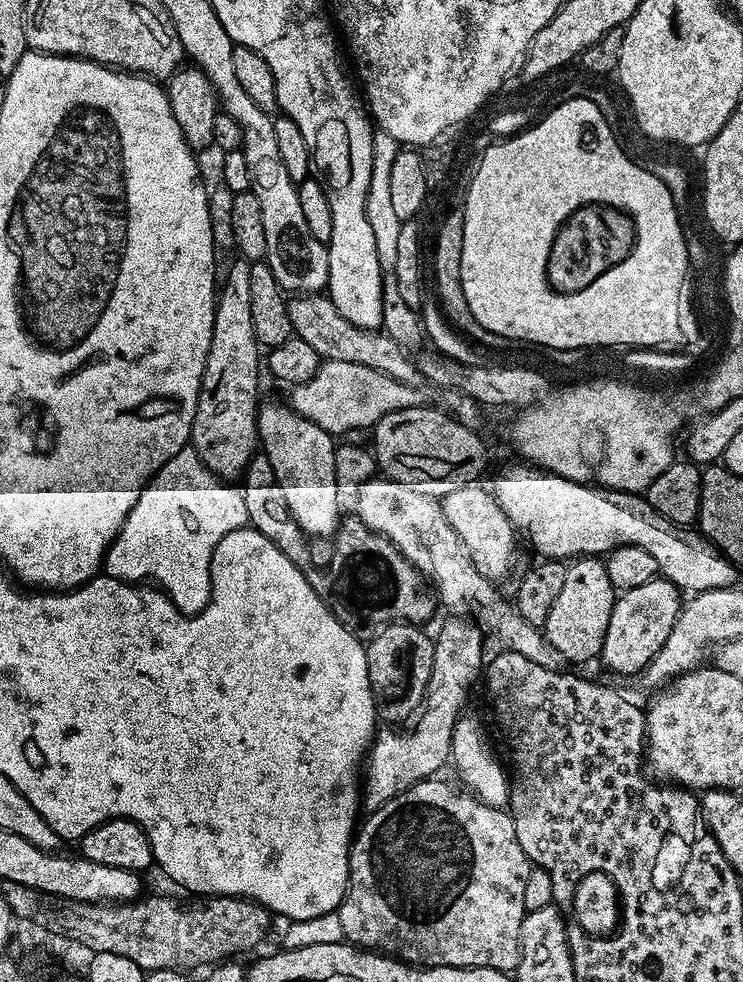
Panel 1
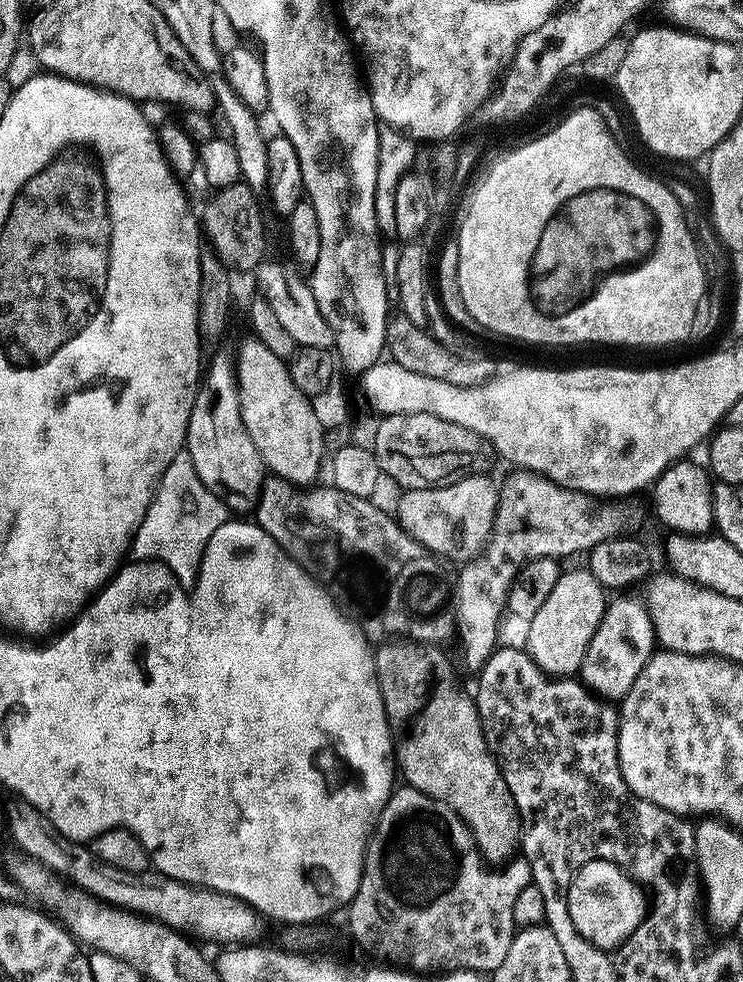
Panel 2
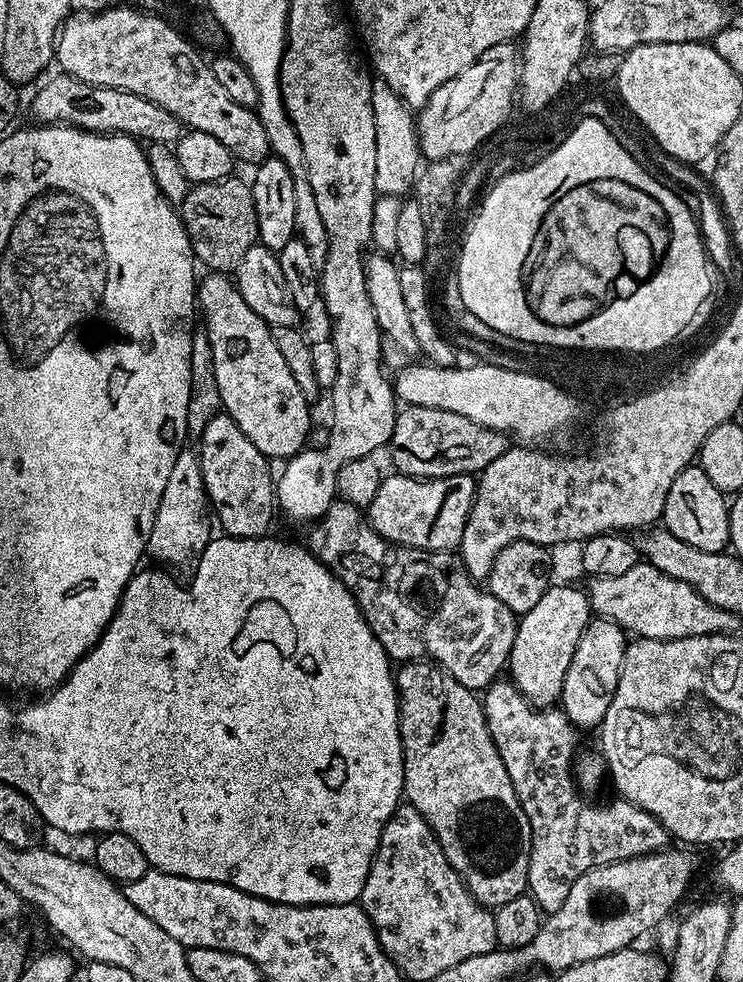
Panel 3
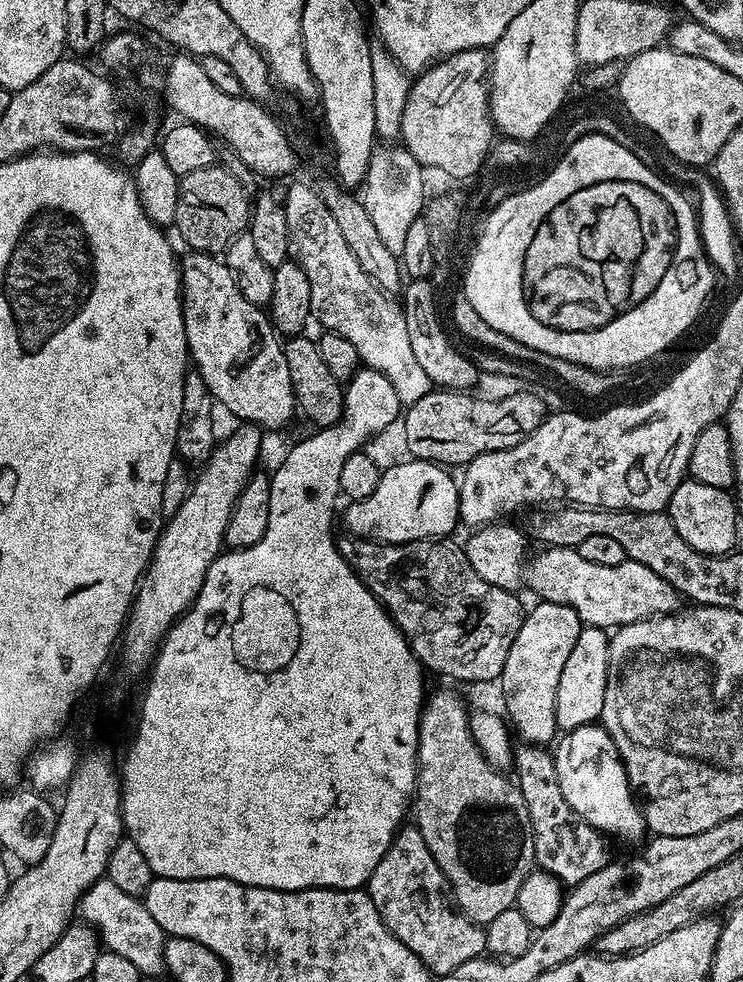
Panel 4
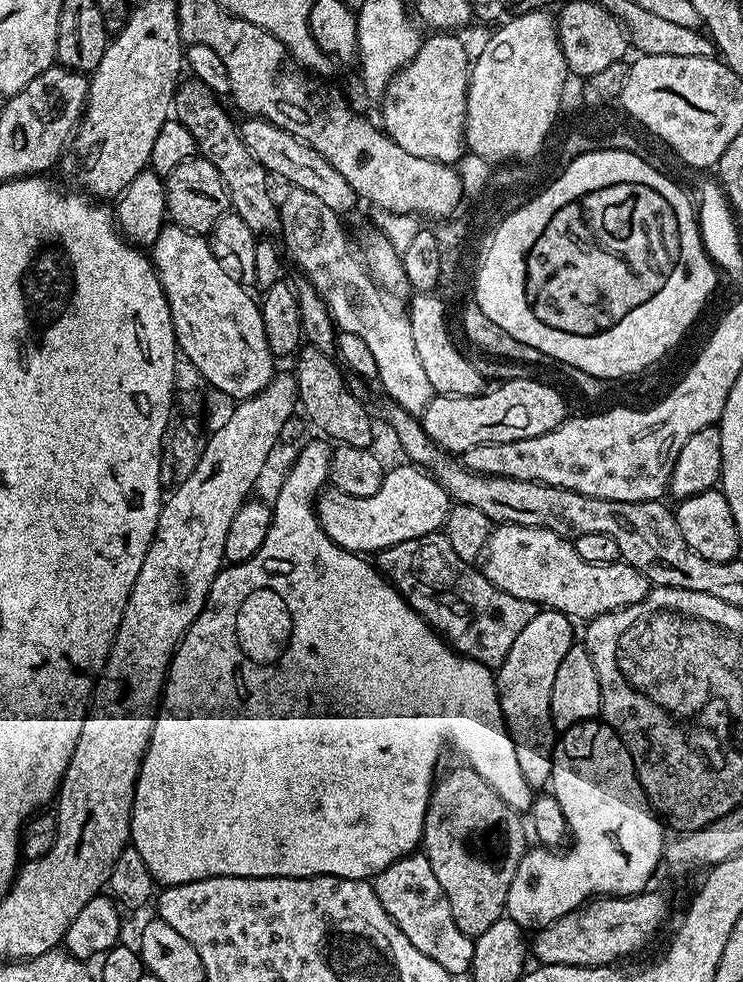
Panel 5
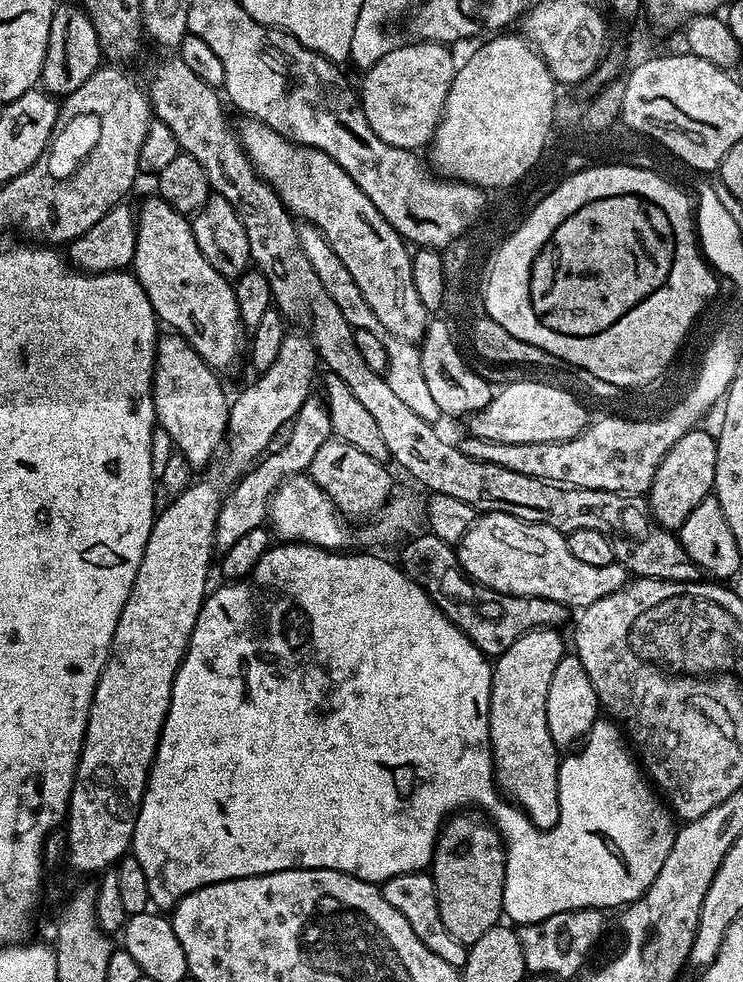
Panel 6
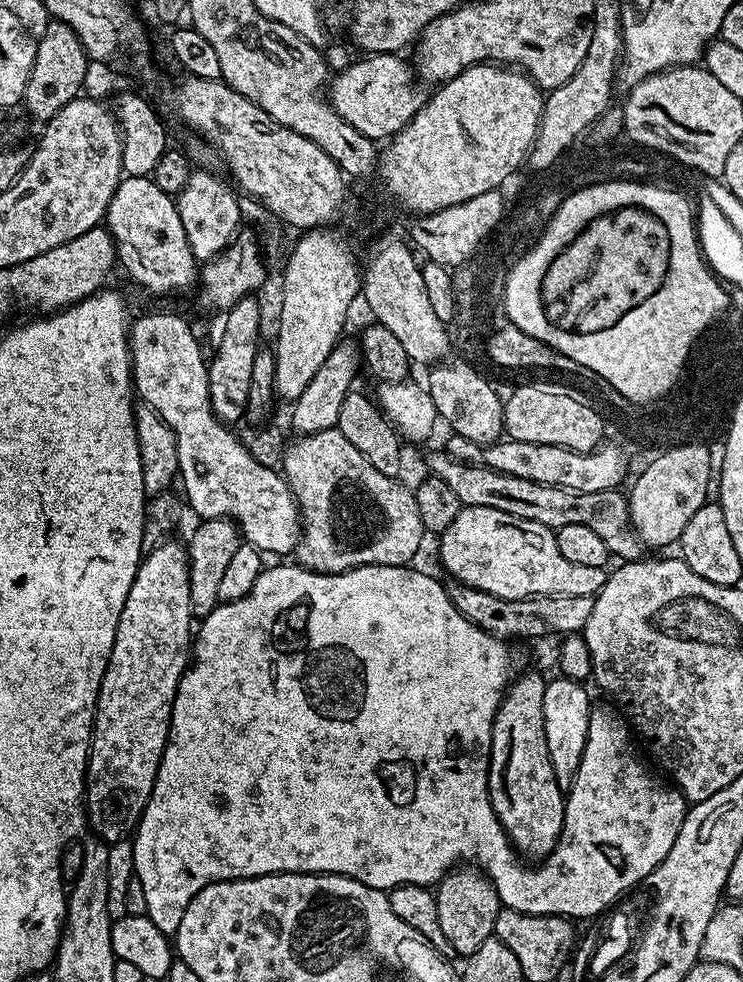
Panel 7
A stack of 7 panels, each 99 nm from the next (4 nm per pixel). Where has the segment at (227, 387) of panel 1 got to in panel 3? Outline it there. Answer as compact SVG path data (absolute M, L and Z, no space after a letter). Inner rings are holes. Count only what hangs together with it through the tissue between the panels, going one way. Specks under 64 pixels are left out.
M225 414L210 418L210 422L206 424L206 430L202 430L202 434L200 435L200 437L198 437L198 444L200 444L200 448L198 447L198 455L200 457L200 473L202 474L202 478L204 479L204 491L208 494L210 508L214 513L215 519L216 516L218 519L220 519L219 531L225 536L237 536L238 538L267 537L269 535L268 527L270 527L272 524L272 508L274 512L274 505L277 503L274 472L272 476L272 468L270 466L272 464L270 463L269 458L259 452L258 448L254 446L254 442L250 442L250 438L248 438L246 434L244 434L242 430L239 429L238 423L234 422L234 418Z

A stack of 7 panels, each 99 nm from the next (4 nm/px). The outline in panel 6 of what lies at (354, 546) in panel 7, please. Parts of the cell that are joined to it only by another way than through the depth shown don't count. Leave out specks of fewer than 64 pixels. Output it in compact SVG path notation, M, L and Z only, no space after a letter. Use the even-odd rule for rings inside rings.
M333 438L318 449L318 454L314 454L310 475L314 483L326 490L336 509L351 518L379 513L388 503L394 489L392 476L384 467L381 461L362 454L362 450L354 450L354 446Z

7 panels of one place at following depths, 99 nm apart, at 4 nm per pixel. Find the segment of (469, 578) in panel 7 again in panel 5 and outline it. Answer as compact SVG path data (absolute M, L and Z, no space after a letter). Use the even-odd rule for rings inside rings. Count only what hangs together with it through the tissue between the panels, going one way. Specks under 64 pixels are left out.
M521 524L493 527L482 553L482 571L491 584L498 586L498 590L506 590L506 594L514 594L514 598L562 612L581 622L642 602L650 590L647 578L634 570L634 566L623 562L586 562L578 558L575 543L565 537L545 528Z

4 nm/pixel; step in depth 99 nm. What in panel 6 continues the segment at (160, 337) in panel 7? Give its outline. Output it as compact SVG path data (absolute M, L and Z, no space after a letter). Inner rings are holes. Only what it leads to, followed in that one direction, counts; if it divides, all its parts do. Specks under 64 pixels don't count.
M169 333L159 339L156 349L156 373L152 379L152 393L156 407L156 422L169 435L175 451L186 458L193 469L200 470L212 463L221 451L228 430L228 409L230 396L224 393L220 380L214 369L176 333ZM308 474L294 476L281 482L268 502L268 520L271 531L275 535L277 532L280 535L279 539L284 542L316 544L320 548L340 550L348 540L345 517L336 509L326 490L314 483Z

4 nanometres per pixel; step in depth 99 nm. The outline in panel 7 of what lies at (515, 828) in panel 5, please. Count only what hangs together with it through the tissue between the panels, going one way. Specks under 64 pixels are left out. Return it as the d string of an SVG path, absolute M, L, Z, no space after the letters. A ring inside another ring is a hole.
M475 866L453 868L435 885L434 891L442 934L446 934L446 942L450 942L457 957L460 955L460 958L467 958L474 954L474 950L478 950L478 946L482 946L482 942L486 942L486 938L494 935L494 922L502 907L500 893L491 880Z

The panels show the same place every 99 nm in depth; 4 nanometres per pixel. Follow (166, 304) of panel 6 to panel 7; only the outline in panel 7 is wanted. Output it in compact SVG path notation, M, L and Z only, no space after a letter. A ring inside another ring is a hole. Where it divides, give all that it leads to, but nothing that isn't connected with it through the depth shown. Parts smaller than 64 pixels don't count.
M125 175L114 198L110 198L106 227L116 239L116 258L119 267L128 271L128 276L136 284L141 284L148 292L164 296L167 292L184 292L198 280L198 262L186 242L186 230L182 230L182 218L178 218L175 199L164 193L147 176Z

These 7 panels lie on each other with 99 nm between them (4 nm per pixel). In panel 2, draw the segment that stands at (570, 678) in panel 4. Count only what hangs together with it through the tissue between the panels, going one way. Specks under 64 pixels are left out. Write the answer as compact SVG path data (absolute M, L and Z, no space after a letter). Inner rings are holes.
M624 594L621 600L607 605L602 622L598 622L598 630L594 630L594 638L590 638L590 646L584 655L578 676L586 688L601 700L619 702L634 686L634 678L642 674L642 666L657 651L656 631L652 628L652 619L643 599L636 600L632 594Z

